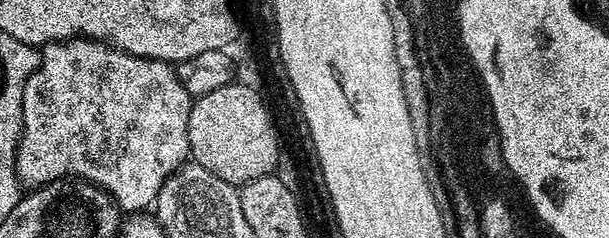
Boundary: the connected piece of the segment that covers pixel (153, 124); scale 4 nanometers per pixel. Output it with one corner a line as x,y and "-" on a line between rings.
77,37
65,39
58,43
50,43
43,48
40,64
24,86
22,93
22,121
24,122
24,134
20,137
20,144
16,150
16,175
20,178
25,188
35,189
53,183
59,179
87,179
95,183
97,187
107,191
112,200
120,206
121,212
140,213
151,208
156,202
162,185
169,177
179,171
189,158
189,146
187,125
190,122
190,111
194,97
182,85
182,81
176,75
176,68
173,64
163,63
157,59
143,59
137,55
131,55
125,51
119,51
117,47
111,46
99,39
86,39

